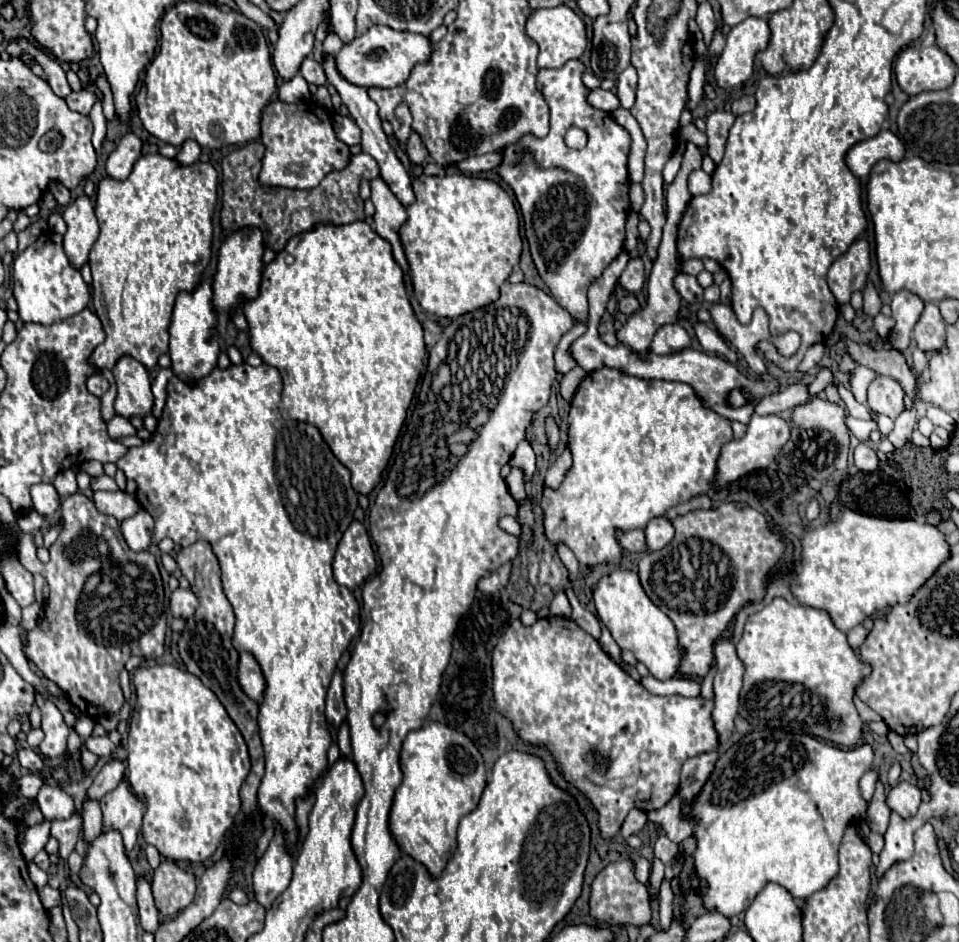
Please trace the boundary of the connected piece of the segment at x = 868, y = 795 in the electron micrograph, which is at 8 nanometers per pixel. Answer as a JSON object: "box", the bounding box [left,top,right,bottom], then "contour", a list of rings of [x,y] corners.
{"box":[859,770,878,802],"contour":[[[869,770],[862,776],[859,786],[866,802],[870,802],[878,779],[878,770]]]}

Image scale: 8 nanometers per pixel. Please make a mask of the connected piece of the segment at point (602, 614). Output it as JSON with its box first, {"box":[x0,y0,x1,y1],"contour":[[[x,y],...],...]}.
{"box":[594,570,678,680],"contour":[[[614,570],[602,576],[594,588],[594,604],[598,618],[610,630],[616,644],[630,650],[658,680],[670,680],[678,672],[678,640],[672,620],[646,596],[634,570]]]}

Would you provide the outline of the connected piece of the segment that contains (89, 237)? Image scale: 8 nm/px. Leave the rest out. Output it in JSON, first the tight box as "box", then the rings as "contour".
{"box":[62,196,100,270],"contour":[[[80,196],[66,206],[62,216],[68,224],[68,232],[64,234],[64,252],[70,264],[80,270],[88,262],[90,248],[94,246],[100,234],[98,220],[94,216],[94,206],[88,196]]]}

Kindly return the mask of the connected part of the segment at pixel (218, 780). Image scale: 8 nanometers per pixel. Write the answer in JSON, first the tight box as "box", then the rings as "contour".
{"box":[128,664,250,862],"contour":[[[168,664],[140,666],[134,670],[132,682],[138,698],[128,732],[128,782],[146,802],[142,836],[168,860],[204,862],[214,854],[240,812],[240,786],[250,772],[246,742],[216,694],[190,672]]]}

